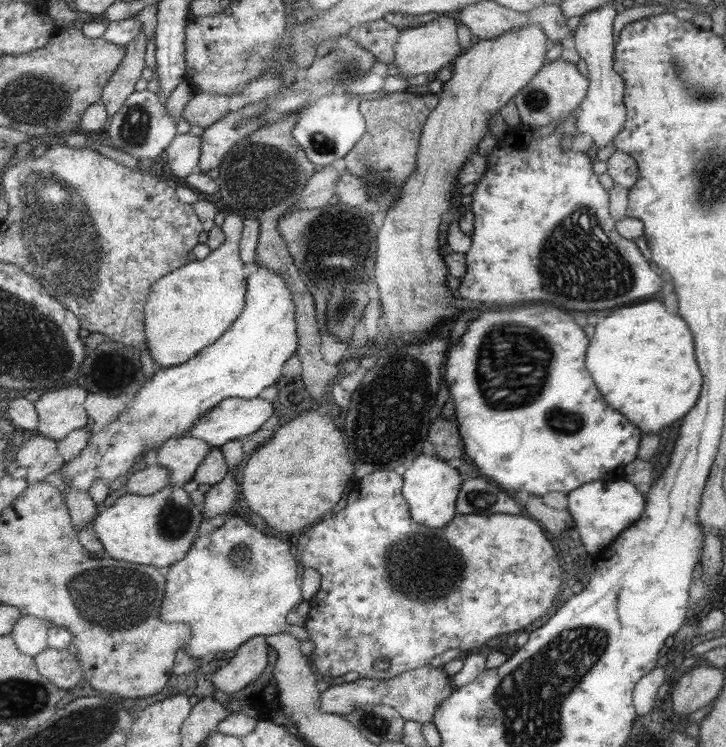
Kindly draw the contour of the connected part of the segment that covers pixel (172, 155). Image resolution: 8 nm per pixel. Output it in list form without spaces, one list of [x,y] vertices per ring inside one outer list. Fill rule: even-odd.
[[[177,134],[168,145],[165,155],[176,177],[184,180],[189,174],[202,172],[199,166],[201,136]]]

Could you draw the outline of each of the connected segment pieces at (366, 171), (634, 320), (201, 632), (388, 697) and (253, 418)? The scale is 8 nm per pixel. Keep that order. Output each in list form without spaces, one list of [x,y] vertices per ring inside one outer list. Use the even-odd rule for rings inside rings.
[[[407,91],[387,94],[380,99],[362,100],[361,113],[365,117],[365,136],[345,157],[347,172],[360,176],[370,194],[382,210],[388,210],[400,198],[402,186],[417,170],[421,136],[430,113],[440,104],[436,94],[409,94]]]
[[[646,302],[638,306],[628,306],[616,310],[604,322],[596,326],[596,334],[590,340],[590,358],[586,358],[594,382],[602,386],[602,396],[614,410],[622,410],[638,430],[644,434],[658,434],[676,420],[682,420],[690,412],[702,390],[702,374],[694,356],[694,340],[688,324],[674,314],[668,314],[662,302]]]
[[[239,516],[228,520],[210,536],[196,538],[186,557],[168,568],[164,575],[168,579],[168,588],[161,606],[161,620],[190,626],[190,641],[182,649],[195,658],[206,660],[217,657],[229,650],[241,648],[255,637],[288,633],[298,640],[309,639],[309,632],[304,626],[291,626],[286,622],[288,612],[292,612],[292,608],[302,602],[296,560],[290,552],[290,546],[278,538],[262,534],[248,522],[240,520]]]
[[[428,664],[388,680],[360,677],[353,682],[328,687],[322,692],[322,710],[344,716],[360,706],[374,703],[396,709],[405,721],[412,720],[423,725],[426,722],[433,722],[442,701],[452,695],[455,689],[451,686],[450,676],[442,667]]]
[[[228,397],[208,413],[202,414],[201,418],[198,418],[196,424],[184,436],[200,438],[212,447],[221,447],[227,442],[240,440],[241,437],[256,432],[275,412],[274,405],[261,397],[253,399]]]

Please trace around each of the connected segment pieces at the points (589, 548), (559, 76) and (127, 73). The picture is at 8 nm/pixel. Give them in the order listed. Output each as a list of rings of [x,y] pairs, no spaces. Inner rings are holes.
[[[590,482],[580,486],[572,494],[568,494],[568,513],[570,513],[575,529],[578,531],[582,544],[590,558],[600,555],[612,545],[620,534],[625,533],[638,518],[644,514],[646,497],[634,488],[630,482]]]
[[[560,59],[545,63],[533,81],[513,100],[518,108],[521,122],[535,128],[548,125],[553,120],[561,119],[564,122],[568,116],[577,113],[580,103],[586,98],[588,88],[588,78],[580,74],[576,65]]]
[[[142,24],[142,32],[139,32],[136,40],[125,46],[126,59],[118,66],[117,73],[104,89],[101,99],[107,110],[108,120],[120,110],[126,98],[135,92],[136,82],[145,67],[146,39],[147,35],[143,31]]]

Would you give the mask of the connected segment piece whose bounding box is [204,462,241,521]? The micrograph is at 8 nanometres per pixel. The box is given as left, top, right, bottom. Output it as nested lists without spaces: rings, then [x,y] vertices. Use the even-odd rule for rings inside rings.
[[[239,463],[236,466],[230,466],[224,479],[220,480],[218,484],[211,485],[212,489],[205,493],[204,506],[206,506],[205,516],[207,521],[218,516],[218,514],[228,513],[235,508],[234,500],[236,500],[241,488],[236,482]]]

